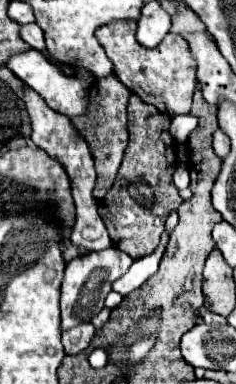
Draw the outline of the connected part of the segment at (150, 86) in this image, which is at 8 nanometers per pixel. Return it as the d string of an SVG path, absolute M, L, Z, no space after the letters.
M112 21L96 31L100 45L114 65L114 75L144 103L156 105L168 115L190 113L192 93L196 87L196 67L188 43L174 33L168 33L158 47L142 47L136 41L136 21Z

